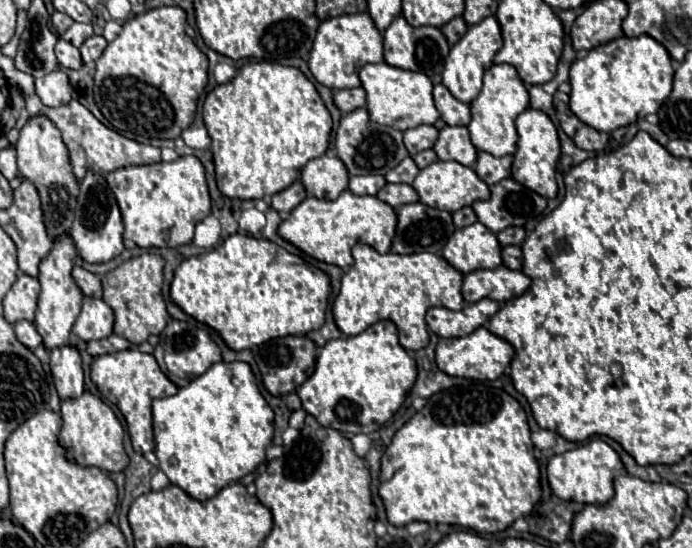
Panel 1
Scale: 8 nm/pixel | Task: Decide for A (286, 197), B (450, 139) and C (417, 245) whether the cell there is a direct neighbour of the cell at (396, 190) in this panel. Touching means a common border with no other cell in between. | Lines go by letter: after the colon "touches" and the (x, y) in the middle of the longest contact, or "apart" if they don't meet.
A: apart
B: apart
C: touches (407, 203)

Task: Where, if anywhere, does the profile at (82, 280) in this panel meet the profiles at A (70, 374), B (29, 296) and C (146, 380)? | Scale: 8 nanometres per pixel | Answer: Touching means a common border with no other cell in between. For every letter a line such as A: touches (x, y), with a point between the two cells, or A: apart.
A: apart
B: apart
C: apart

